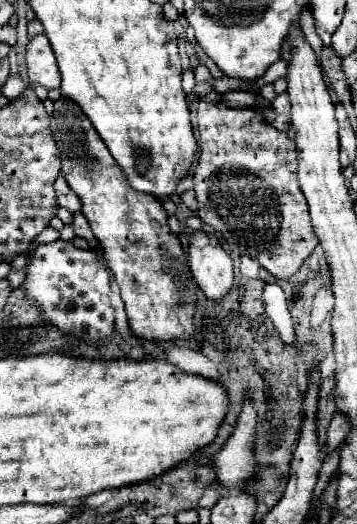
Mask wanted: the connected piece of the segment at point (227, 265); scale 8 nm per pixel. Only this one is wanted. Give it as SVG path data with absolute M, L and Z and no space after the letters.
M195 232L189 240L189 268L207 298L223 298L233 284L233 260L215 234Z

